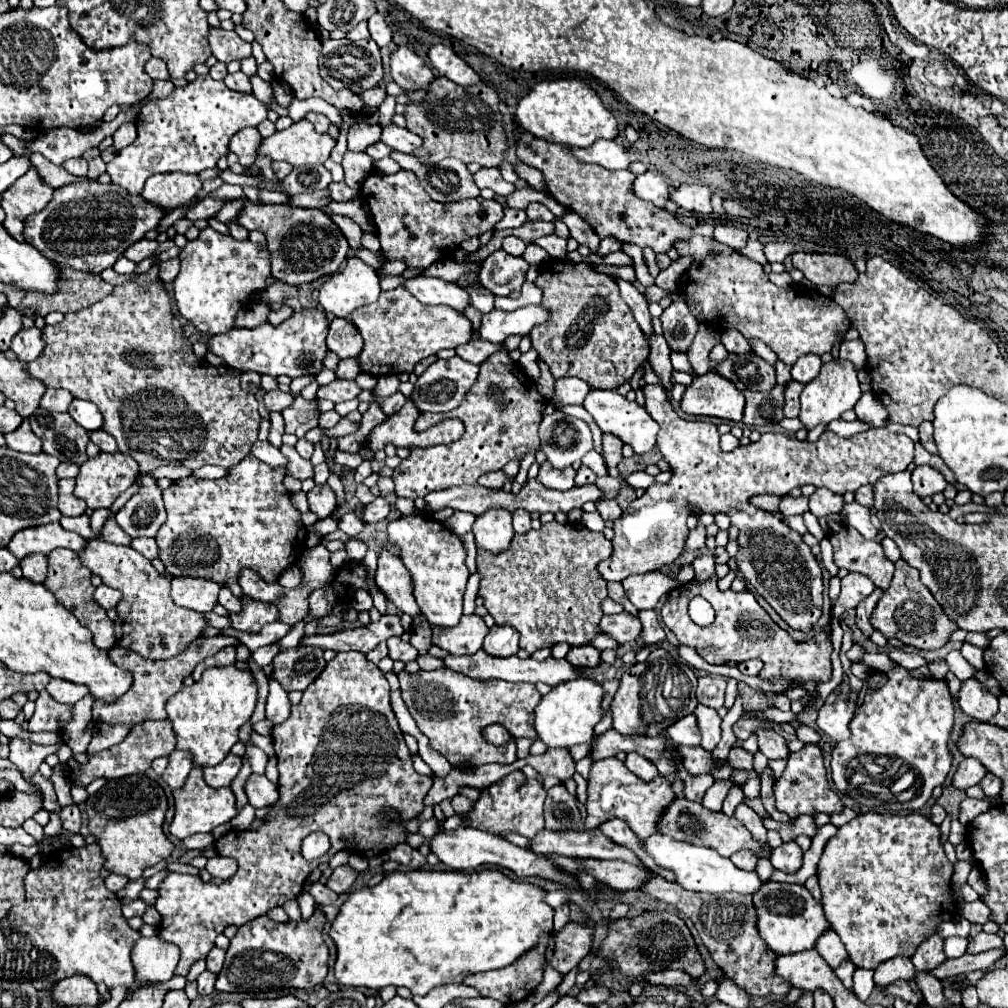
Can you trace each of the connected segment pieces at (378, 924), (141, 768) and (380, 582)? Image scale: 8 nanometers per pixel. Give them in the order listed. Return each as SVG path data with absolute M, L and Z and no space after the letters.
M416 869L416 871L396 871L386 875L378 885L374 887L364 887L358 891L352 891L348 895L348 899L344 901L344 905L340 907L328 935L332 937L332 941L336 943L336 963L334 963L334 975L336 981L340 985L348 985L348 987L366 987L366 989L382 989L388 985L394 987L406 987L412 991L412 995L426 995L430 989L434 989L436 985L446 985L446 983L460 983L466 975L470 973L482 973L482 971L492 971L492 969L502 969L510 963L514 963L520 955L524 955L528 949L532 949L538 943L540 933L550 933L552 931L552 917L554 917L554 909L548 907L542 899L544 899L546 891L542 891L536 885L530 883L518 883L512 881L510 877L506 877L500 871L480 871L474 875L466 875L460 871L426 871L426 869Z
M164 719L164 721L144 721L144 723L138 723L122 743L118 743L110 749L104 749L100 753L86 753L88 763L80 765L78 771L72 769L68 773L68 779L76 785L88 787L98 777L118 779L118 777L126 777L126 775L132 775L132 773L144 773L146 769L150 769L150 765L156 757L170 755L174 749L176 749L176 737L174 737L174 729L172 729L168 719Z
M382 549L378 553L376 585L402 613L408 613L412 619L420 615L420 609L412 595L412 577L402 565L402 559L388 549Z

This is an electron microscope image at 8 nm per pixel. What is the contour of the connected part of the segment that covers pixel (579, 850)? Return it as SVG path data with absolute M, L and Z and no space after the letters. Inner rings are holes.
M542 829L542 833L536 833L536 835L530 839L530 849L532 849L534 853L540 853L540 855L552 855L552 853L554 853L554 855L564 855L564 857L582 859L586 859L586 857L592 857L592 859L622 859L622 861L628 861L628 863L638 863L638 865L642 865L642 863L638 861L638 857L636 857L630 849L626 849L626 847L622 847L622 845L616 845L616 843L612 843L610 839L606 839L600 829L592 829L592 831L570 831L570 833L554 833L554 831Z

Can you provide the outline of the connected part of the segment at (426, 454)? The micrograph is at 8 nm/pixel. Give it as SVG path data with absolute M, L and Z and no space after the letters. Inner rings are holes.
M502 349L494 353L486 361L486 365L480 367L478 381L472 385L462 405L448 413L420 413L414 427L416 431L424 431L442 419L458 417L460 421L464 421L466 433L452 445L435 445L426 449L410 447L408 459L404 459L394 469L394 493L398 497L418 499L426 497L426 493L452 485L476 485L480 475L500 471L508 461L522 459L528 451L536 451L540 447L538 421L542 421L544 405L546 399L538 393L536 383L524 377L522 369L510 359L508 351Z

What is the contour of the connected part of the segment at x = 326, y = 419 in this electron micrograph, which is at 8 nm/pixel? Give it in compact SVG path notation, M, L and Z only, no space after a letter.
M335 410L322 412L318 419L318 426L322 430L334 427L341 420L341 416Z

